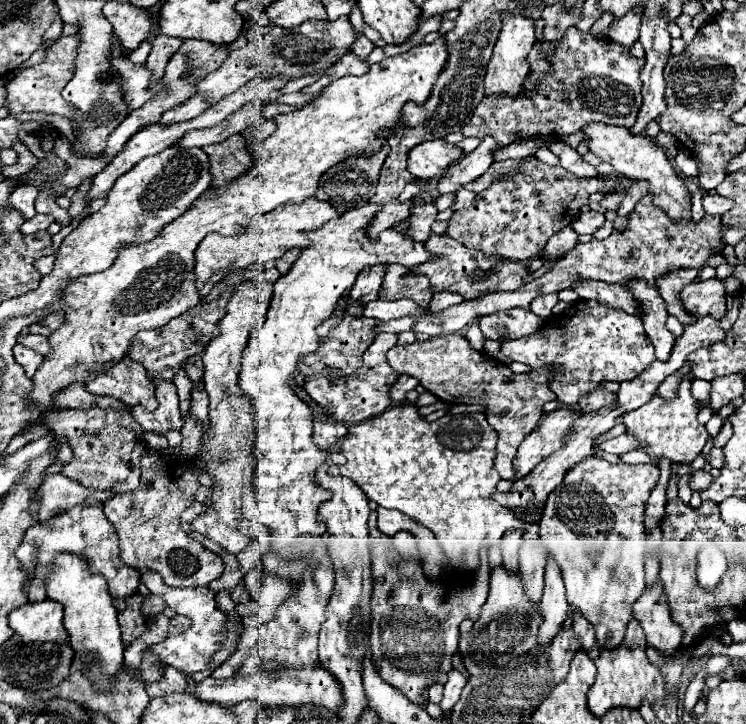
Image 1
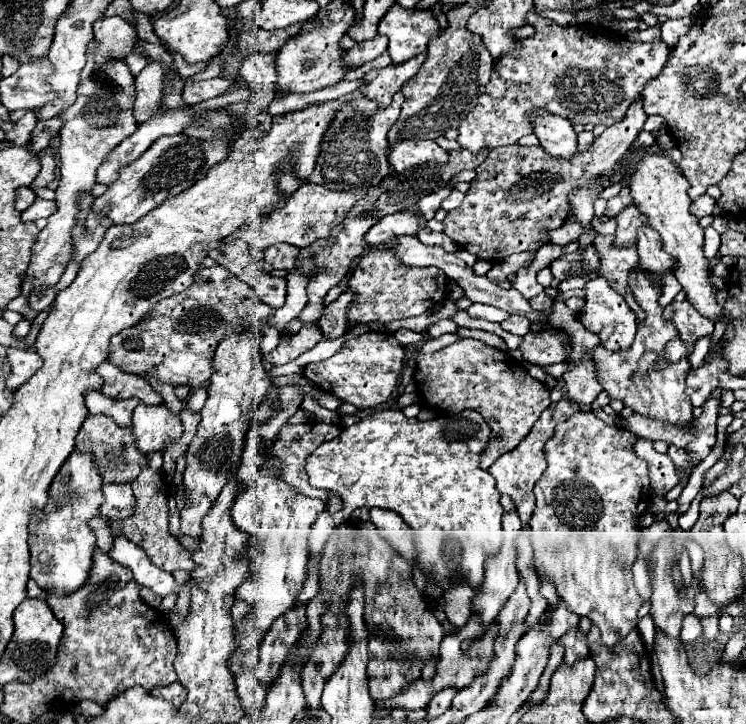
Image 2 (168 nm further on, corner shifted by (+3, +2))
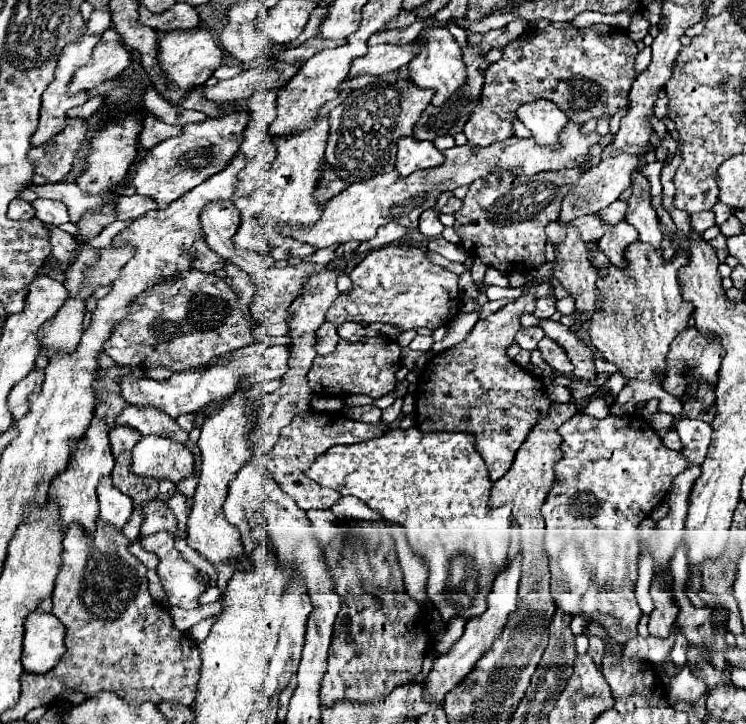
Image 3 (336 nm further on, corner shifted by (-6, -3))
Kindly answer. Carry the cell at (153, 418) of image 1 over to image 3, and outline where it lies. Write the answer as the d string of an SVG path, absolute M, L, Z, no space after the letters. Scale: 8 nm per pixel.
M148 435L132 451L132 473L138 477L168 479L178 483L194 471L190 449L170 437Z

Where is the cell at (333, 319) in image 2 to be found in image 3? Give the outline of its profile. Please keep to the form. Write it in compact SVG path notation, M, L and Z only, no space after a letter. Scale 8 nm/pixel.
M324 323L320 329L318 329L318 335L316 335L316 347L318 347L318 355L328 355L336 349L336 343L338 343L338 331L336 331L336 325L334 323Z

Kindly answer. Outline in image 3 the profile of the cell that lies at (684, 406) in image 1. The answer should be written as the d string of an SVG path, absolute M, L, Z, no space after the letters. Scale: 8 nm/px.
M634 241L632 247L626 247L624 259L628 261L624 269L614 265L596 269L598 271L596 289L602 297L602 305L600 311L596 311L590 319L590 329L588 329L590 341L604 355L604 359L618 365L618 369L626 375L626 379L638 377L642 381L656 381L654 371L666 369L666 355L670 351L670 343L680 331L686 329L692 313L692 305L684 301L680 291L680 281L678 281L678 269L686 265L686 255L672 255L666 261L662 249L646 247L646 243L642 241Z

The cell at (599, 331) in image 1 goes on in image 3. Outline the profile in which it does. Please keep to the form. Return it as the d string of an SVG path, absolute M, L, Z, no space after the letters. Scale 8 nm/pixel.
M544 337L544 339L538 343L538 349L540 349L544 361L552 367L552 371L562 373L562 375L572 373L572 363L570 363L566 351L564 351L562 347L558 347L558 343L554 343L552 339L546 339L546 337Z

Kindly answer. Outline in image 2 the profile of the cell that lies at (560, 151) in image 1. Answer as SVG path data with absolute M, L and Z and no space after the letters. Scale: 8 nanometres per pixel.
M545 110L533 114L535 136L541 142L541 148L557 158L573 158L577 152L577 134L569 120L553 116Z

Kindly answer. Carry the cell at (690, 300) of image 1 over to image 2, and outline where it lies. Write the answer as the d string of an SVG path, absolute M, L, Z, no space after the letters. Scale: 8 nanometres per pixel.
M683 300L683 302L671 302L665 312L663 312L663 318L665 320L671 320L675 324L675 328L679 330L681 338L687 342L689 350L693 348L693 342L701 336L707 336L713 332L715 324L697 314L697 308L689 302L689 300Z

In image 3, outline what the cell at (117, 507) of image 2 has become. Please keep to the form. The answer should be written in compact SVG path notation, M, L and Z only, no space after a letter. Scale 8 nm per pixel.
M154 499L150 501L148 505L144 505L144 523L140 527L140 535L146 537L146 535L152 535L152 533L158 533L158 531L168 531L174 535L174 539L180 539L180 537L186 537L186 533L180 533L178 531L178 519L174 517L172 509L160 501L160 499Z

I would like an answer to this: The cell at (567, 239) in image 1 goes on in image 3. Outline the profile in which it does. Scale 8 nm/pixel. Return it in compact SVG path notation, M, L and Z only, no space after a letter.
M530 293L520 295L516 303L508 303L490 317L480 319L462 343L436 353L421 373L424 379L422 391L416 395L416 427L424 433L472 433L492 481L504 477L530 427L550 407L542 381L506 355L506 347L514 343L514 335L520 329L520 315L532 313L534 301L536 297Z

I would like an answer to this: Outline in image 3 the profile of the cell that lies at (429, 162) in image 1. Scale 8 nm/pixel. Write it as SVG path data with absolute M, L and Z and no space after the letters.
M402 137L396 153L396 171L410 175L416 169L430 169L444 163L444 155L434 147L432 141L418 141L414 137Z

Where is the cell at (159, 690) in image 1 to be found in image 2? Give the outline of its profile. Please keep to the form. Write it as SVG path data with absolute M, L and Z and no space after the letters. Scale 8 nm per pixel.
M173 682L173 684L169 684L169 686L155 688L151 694L153 694L153 696L161 696L161 698L165 698L165 700L171 700L175 708L179 708L179 706L183 704L185 696L187 696L187 694L185 694L185 688L181 688L181 684L177 684L177 682Z

